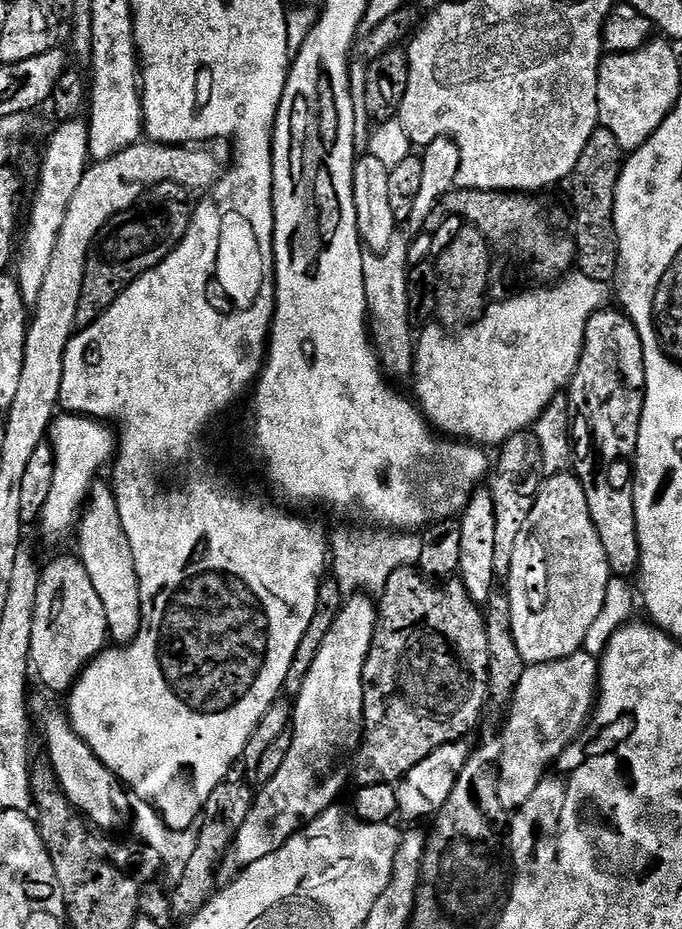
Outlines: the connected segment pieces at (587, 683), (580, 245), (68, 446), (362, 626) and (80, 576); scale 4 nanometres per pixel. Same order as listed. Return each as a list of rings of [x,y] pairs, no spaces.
[[[583,650],[561,660],[525,667],[502,731],[498,798],[502,798],[505,812],[512,814],[523,806],[526,798],[538,790],[538,782],[548,775],[556,759],[584,731],[594,711],[599,687],[600,661]]]
[[[598,127],[594,134],[590,134],[590,142],[586,142],[586,150],[582,150],[582,158],[578,158],[578,166],[570,177],[572,212],[576,215],[575,267],[586,274],[586,278],[594,278],[594,282],[607,285],[617,279],[620,270],[620,251],[614,226],[614,194],[625,159],[626,154],[618,146],[618,138],[614,138],[610,130]]]
[[[83,414],[57,415],[48,430],[47,439],[50,441],[52,452],[56,456],[56,477],[54,478],[54,486],[50,490],[50,498],[46,498],[46,506],[44,507],[44,513],[40,515],[38,528],[41,528],[50,539],[56,540],[59,536],[64,536],[68,531],[71,530],[72,532],[77,527],[78,517],[86,504],[89,492],[93,484],[97,483],[99,476],[96,475],[99,474],[100,467],[108,459],[108,463],[113,459],[118,448],[118,440],[113,429],[107,423]]]
[[[367,594],[349,595],[344,601],[344,609],[338,614],[334,626],[330,626],[330,634],[326,634],[326,642],[322,642],[322,650],[318,650],[318,658],[314,658],[314,666],[310,666],[310,674],[306,674],[306,682],[299,696],[295,697],[292,710],[290,731],[292,745],[290,754],[286,754],[286,762],[282,762],[282,770],[270,778],[257,791],[256,800],[252,803],[250,814],[246,814],[246,822],[242,822],[242,830],[234,838],[224,861],[220,863],[218,873],[221,881],[235,880],[241,872],[246,871],[258,858],[266,858],[266,854],[274,854],[293,834],[307,825],[309,820],[316,820],[328,808],[337,803],[340,791],[350,784],[350,772],[340,768],[344,759],[351,757],[360,747],[364,739],[364,683],[362,674],[366,666],[366,658],[372,649],[372,639],[376,629],[377,605],[373,597]]]
[[[75,555],[60,556],[43,565],[34,606],[34,630],[30,638],[30,668],[52,692],[67,694],[76,679],[109,643],[106,609],[94,591],[86,566]]]

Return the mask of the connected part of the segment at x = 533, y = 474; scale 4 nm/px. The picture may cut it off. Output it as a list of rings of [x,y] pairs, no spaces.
[[[531,431],[514,434],[499,452],[500,457],[497,460],[495,457],[494,471],[490,476],[490,491],[494,498],[494,570],[497,577],[504,578],[514,562],[514,542],[518,542],[518,533],[522,531],[526,518],[530,518],[530,510],[534,510],[545,474],[542,450],[538,438]]]

